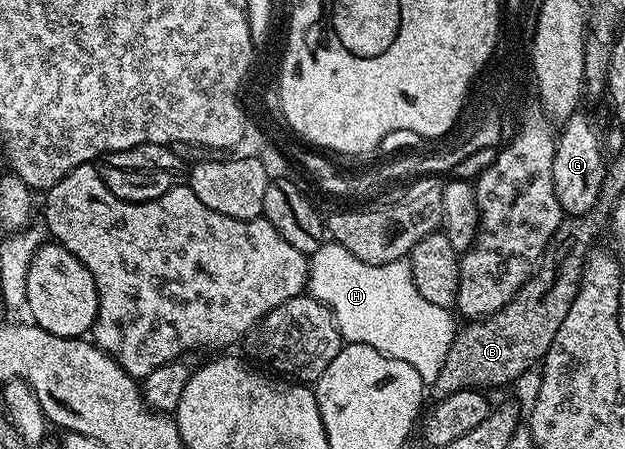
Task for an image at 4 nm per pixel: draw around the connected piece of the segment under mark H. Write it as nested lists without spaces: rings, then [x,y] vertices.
[[[326,241],[310,258],[307,291],[313,298],[331,309],[345,343],[371,345],[371,349],[387,357],[407,361],[407,365],[411,365],[411,369],[415,369],[415,373],[419,373],[419,377],[427,385],[436,384],[459,327],[458,324],[453,324],[455,315],[450,308],[431,305],[431,301],[424,299],[423,293],[415,289],[408,258],[391,261],[387,265],[367,265],[359,261],[359,257],[343,249],[343,245]]]

